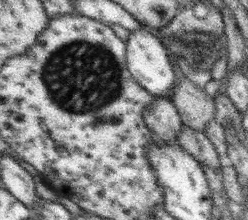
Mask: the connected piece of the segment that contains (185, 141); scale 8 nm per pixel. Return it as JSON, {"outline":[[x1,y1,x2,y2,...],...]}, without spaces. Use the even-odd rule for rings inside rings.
{"outline":[[184,125,178,135,179,145,189,152,198,162,208,165,207,168,218,170,224,160,220,158,214,145,204,131,194,130,191,126]]}

